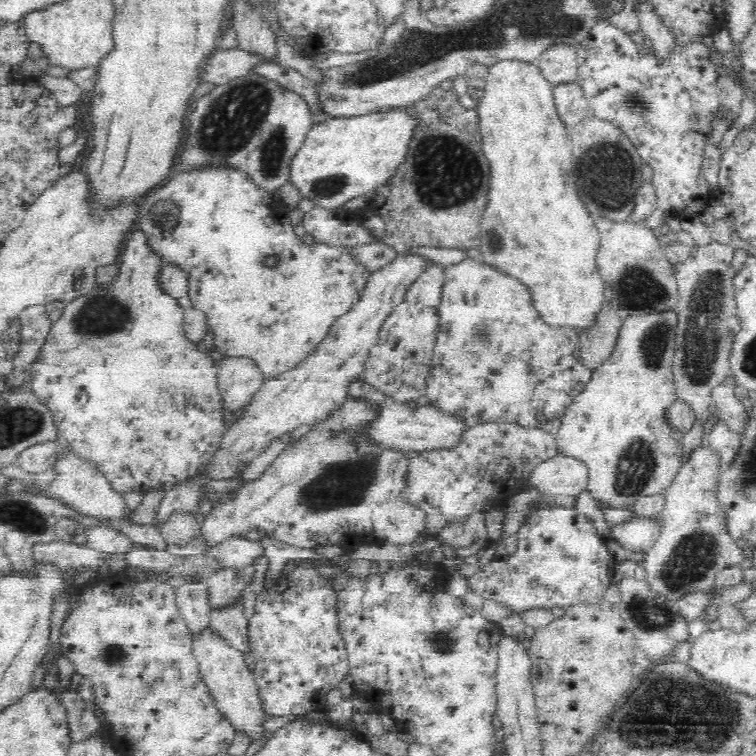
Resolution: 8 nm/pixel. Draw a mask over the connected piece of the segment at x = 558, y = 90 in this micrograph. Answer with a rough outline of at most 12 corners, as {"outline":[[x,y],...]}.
{"outline":[[575,81],[552,89],[557,116],[567,129],[590,114]]}

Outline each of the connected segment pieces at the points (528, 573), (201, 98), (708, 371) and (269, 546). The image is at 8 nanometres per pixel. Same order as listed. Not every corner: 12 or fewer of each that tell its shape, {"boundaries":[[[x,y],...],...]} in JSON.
{"boundaries":[[[575,509],[527,516],[469,591],[514,613],[600,601],[619,552]],[[253,73],[198,93],[178,172],[245,174],[277,197],[314,127]],[[735,249],[676,265],[673,383],[701,419],[730,375]],[[265,536],[260,544],[268,557],[262,582],[274,588],[286,560],[314,560],[314,550],[290,547]]]}

